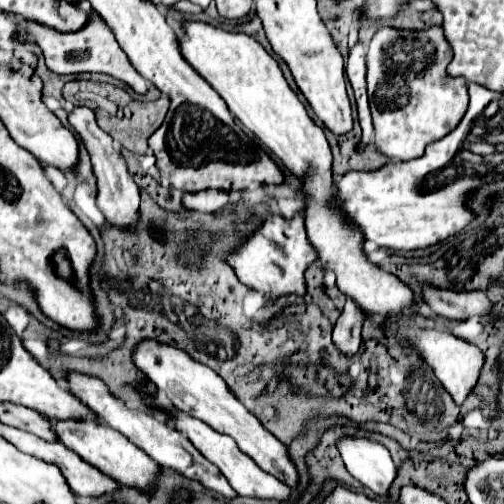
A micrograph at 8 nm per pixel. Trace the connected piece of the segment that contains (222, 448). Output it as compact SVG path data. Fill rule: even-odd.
M175 411L175 413L173 413L173 423L175 423L175 427L177 427L181 433L185 433L185 435L191 439L191 443L193 443L211 463L215 463L215 465L221 469L221 473L227 477L227 481L231 483L231 487L233 487L239 495L243 495L243 497L255 497L255 499L275 499L275 501L281 501L281 503L283 503L283 501L289 501L291 489L289 489L283 481L275 479L273 475L267 475L263 469L259 469L257 463L255 463L249 455L245 455L243 451L239 451L237 443L235 443L231 437L227 437L227 435L223 435L223 433L217 433L217 431L211 431L211 427L207 427L207 423L199 421L199 419L195 419L195 417L187 417L187 415L183 415L181 411Z

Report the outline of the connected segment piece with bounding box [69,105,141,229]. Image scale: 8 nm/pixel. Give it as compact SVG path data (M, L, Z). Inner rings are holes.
M71 105L69 109L71 113L71 125L73 129L81 135L81 141L83 145L89 149L91 153L91 161L93 161L93 171L95 171L95 177L97 177L97 187L99 187L99 195L97 195L97 207L105 219L105 223L109 225L115 225L115 227L133 227L139 223L141 219L141 211L139 211L139 205L141 205L141 191L139 187L133 183L129 171L127 171L127 165L125 165L125 159L121 157L119 151L113 149L113 139L97 125L95 121L95 115L89 107L79 107L79 105Z

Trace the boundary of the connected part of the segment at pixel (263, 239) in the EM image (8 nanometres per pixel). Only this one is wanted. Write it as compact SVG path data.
M297 211L293 221L275 215L269 217L261 225L261 229L255 235L251 235L237 253L227 255L227 261L235 269L239 281L243 281L253 291L265 293L265 297L271 301L287 295L305 297L307 295L305 271L315 261L315 249L311 247L305 235L301 211Z

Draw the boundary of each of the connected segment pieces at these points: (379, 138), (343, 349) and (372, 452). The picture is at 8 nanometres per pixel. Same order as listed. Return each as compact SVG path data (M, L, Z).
M383 27L375 33L373 41L367 47L367 89L375 127L375 147L381 155L393 161L417 159L419 155L423 155L429 143L443 139L459 125L469 105L468 83L465 78L447 75L445 69L451 57L451 47L447 47L441 27L431 27L421 33Z
M347 299L345 309L333 329L333 345L337 347L337 351L341 355L353 357L359 351L359 347L361 347L361 321L363 319L365 319L365 315L359 313L359 309L355 307L355 303L351 303L351 299Z
M341 439L339 451L347 471L367 489L377 495L389 495L395 481L397 467L389 451L375 441L367 439Z

